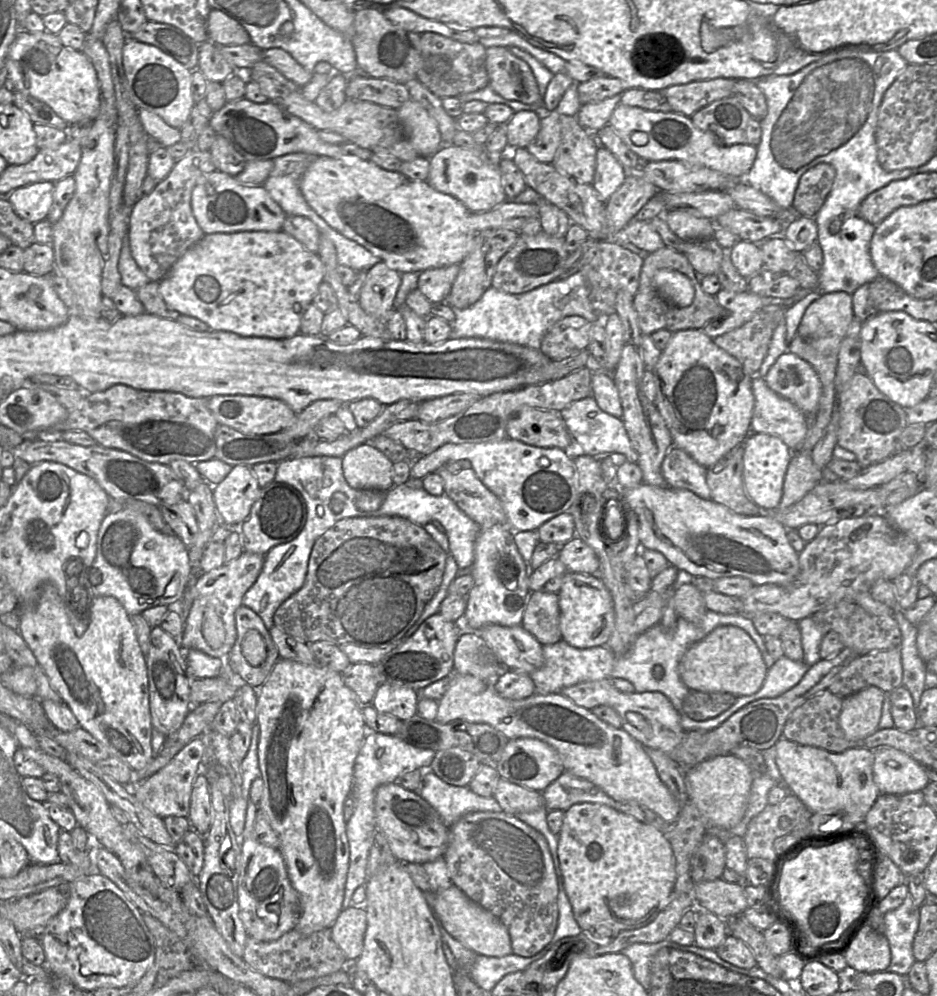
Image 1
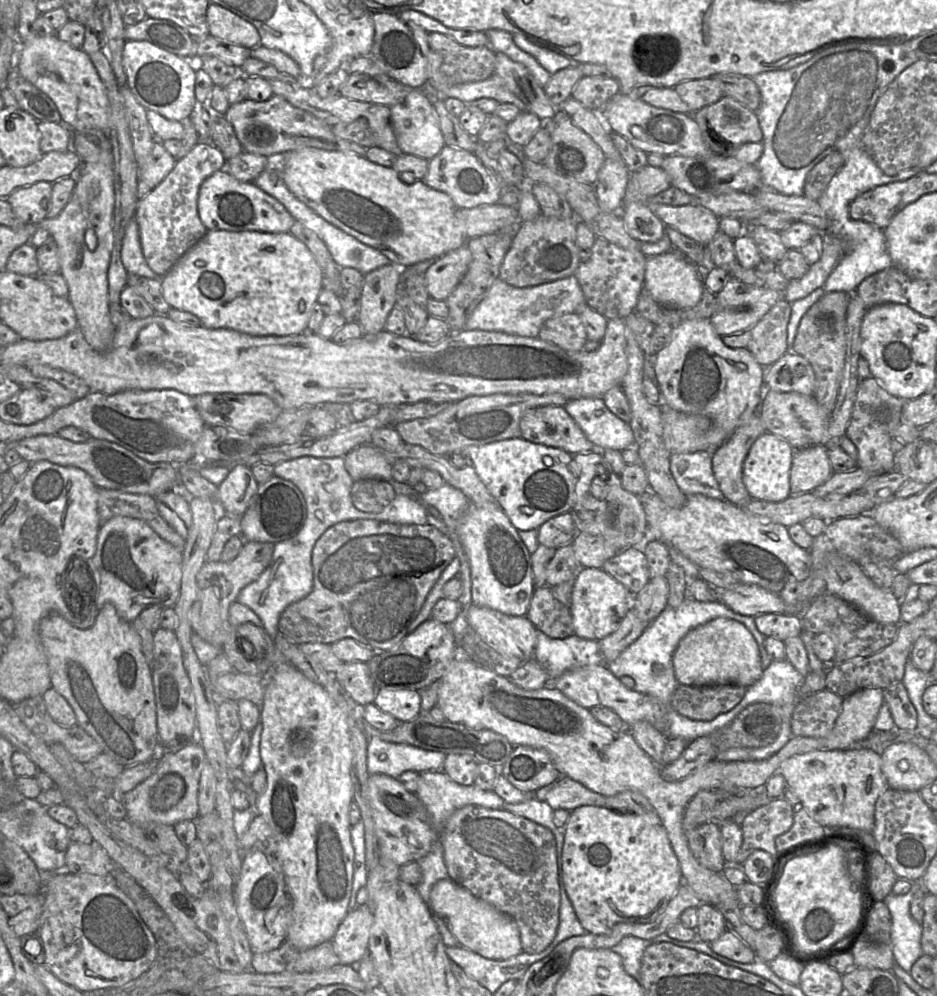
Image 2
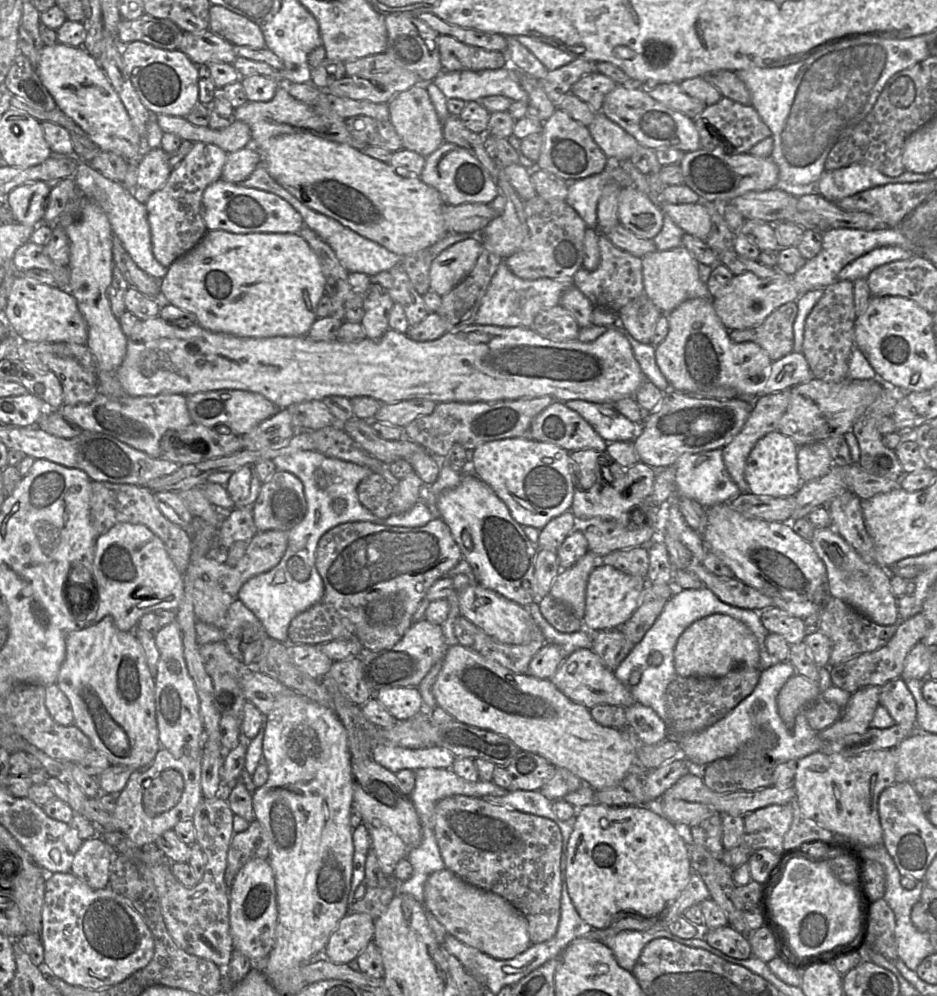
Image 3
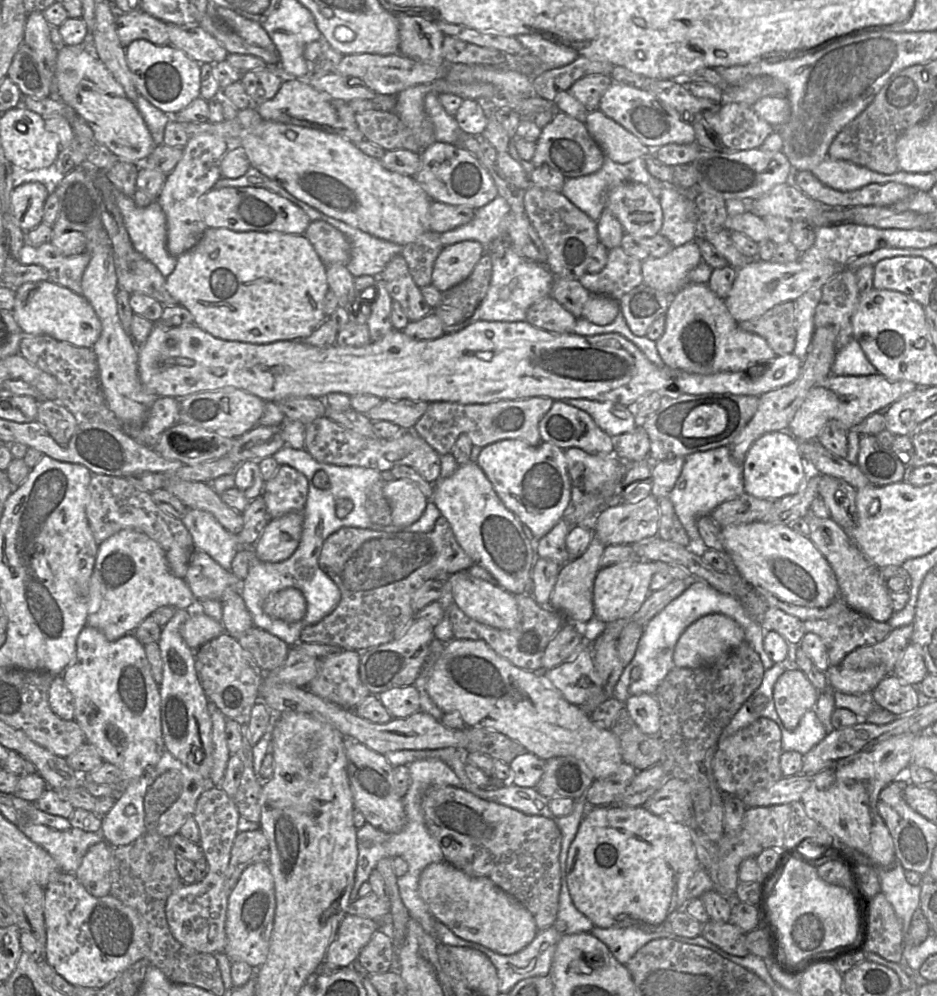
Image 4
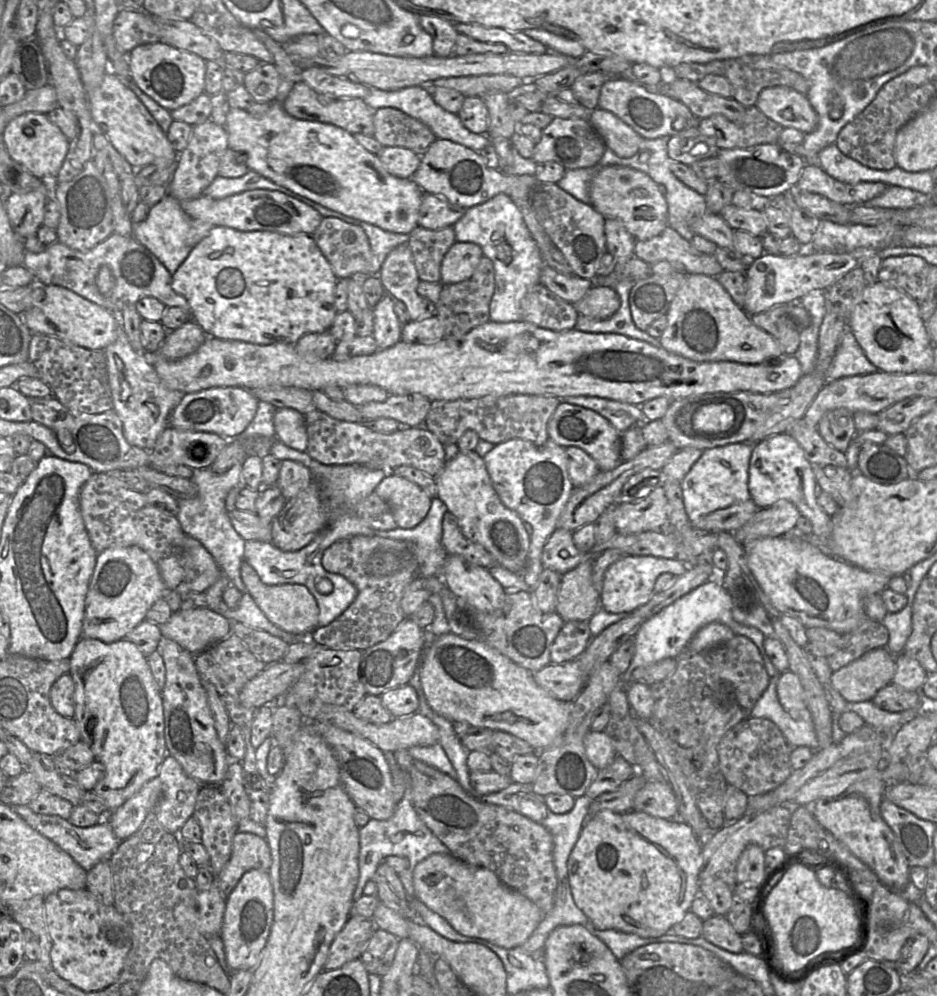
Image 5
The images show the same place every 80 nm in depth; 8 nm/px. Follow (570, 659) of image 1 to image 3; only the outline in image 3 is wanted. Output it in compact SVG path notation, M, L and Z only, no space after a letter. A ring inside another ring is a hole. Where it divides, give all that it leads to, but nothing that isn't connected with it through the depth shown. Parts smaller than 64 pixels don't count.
M536 605L528 607L534 622L541 629L546 643L560 646L566 655L581 649L592 649L593 634L585 629L574 633L560 633L556 631L540 614Z

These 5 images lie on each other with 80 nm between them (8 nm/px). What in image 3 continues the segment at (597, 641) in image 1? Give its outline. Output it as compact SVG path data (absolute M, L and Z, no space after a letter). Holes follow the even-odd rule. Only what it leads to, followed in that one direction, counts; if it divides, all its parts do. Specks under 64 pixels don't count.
M597 565L591 572L586 588L585 630L596 633L621 627L638 607L642 593L648 584L646 578L625 574L608 565Z

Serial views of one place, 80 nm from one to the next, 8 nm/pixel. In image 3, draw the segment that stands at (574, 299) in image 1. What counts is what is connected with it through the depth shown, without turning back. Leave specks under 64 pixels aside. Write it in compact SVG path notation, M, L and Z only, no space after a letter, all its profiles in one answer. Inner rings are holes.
M503 260L490 281L474 323L500 327L532 328L535 317L541 311L558 305L562 294L573 285L573 278L521 279L511 272Z

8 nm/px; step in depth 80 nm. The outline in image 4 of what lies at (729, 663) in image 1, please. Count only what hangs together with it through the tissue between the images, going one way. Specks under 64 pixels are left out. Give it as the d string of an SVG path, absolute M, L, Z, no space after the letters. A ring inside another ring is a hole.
M722 614L703 616L680 636L674 649L674 666L677 668L721 666L730 653L744 641L746 641L744 629L734 619Z

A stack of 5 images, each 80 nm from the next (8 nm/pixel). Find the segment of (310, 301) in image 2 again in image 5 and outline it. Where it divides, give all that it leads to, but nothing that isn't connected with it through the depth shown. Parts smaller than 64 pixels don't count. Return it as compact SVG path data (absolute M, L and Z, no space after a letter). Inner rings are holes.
M214 226L207 235L194 246L186 259L172 275L172 289L188 301L192 319L207 336L223 340L240 340L254 344L273 344L278 342L295 344L308 333L324 332L329 329L337 311L334 305L334 289L337 282L330 263L327 261L314 239L308 234L287 235L274 231L239 231L227 226Z

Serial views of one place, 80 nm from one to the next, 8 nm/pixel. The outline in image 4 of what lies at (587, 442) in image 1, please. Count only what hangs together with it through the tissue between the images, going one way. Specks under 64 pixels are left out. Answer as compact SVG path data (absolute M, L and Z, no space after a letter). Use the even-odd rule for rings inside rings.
M571 398L564 401L568 405L588 413L597 426L611 437L631 433L638 427L638 418L625 405L611 401L600 402L583 398Z

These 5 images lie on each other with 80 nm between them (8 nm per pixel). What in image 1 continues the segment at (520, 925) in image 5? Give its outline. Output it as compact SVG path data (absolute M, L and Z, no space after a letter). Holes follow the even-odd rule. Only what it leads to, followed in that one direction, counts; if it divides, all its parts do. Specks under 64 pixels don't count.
M455 885L443 890L436 897L434 915L441 920L445 930L465 947L488 957L504 957L513 953L511 939L506 926L491 912L487 911L465 895Z

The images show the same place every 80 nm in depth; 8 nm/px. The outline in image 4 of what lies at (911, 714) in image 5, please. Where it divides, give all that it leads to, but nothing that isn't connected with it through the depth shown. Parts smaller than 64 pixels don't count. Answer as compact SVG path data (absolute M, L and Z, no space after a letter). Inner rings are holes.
M833 690L833 698L836 708L851 710L859 719L866 719L867 723L884 725L899 717L877 706L869 694L854 695Z

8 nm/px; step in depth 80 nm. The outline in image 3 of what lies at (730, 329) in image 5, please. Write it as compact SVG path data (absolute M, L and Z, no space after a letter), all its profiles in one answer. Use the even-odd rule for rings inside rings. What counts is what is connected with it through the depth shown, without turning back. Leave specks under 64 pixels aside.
M711 297L686 300L667 316L669 332L666 338L655 347L655 358L671 389L707 398L707 393L711 389L728 387L737 392L737 397L746 398L751 402L762 394L773 361L758 344L751 341L737 343L729 337L729 331L715 312Z

